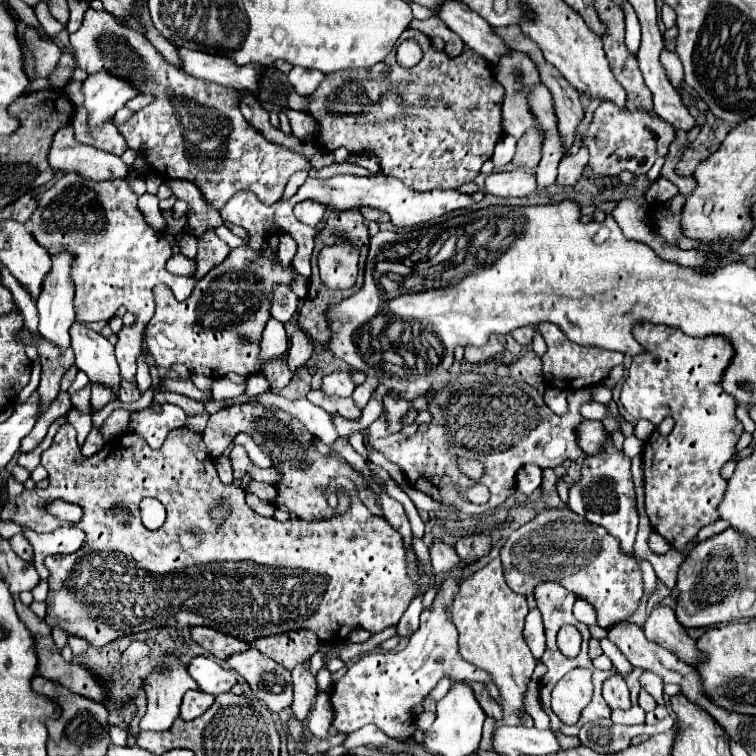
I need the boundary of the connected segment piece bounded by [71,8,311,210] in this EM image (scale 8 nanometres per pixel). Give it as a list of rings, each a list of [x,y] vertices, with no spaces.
[[[87,10],[81,28],[71,34],[71,46],[75,52],[77,66],[85,70],[87,74],[91,72],[109,72],[119,78],[127,78],[131,84],[137,86],[139,94],[153,96],[153,102],[139,112],[135,112],[121,128],[119,132],[127,140],[127,146],[141,152],[147,160],[147,164],[153,168],[153,172],[169,178],[183,178],[201,188],[205,194],[207,202],[219,210],[235,190],[249,188],[263,200],[265,204],[273,204],[283,196],[285,184],[289,176],[297,170],[309,170],[311,164],[307,158],[303,158],[297,152],[291,152],[279,144],[273,144],[263,138],[259,130],[249,126],[245,116],[241,114],[241,98],[247,94],[247,90],[231,90],[213,82],[197,80],[189,74],[185,74],[179,66],[171,66],[157,50],[155,46],[143,36],[141,30],[125,26],[115,20],[113,14],[97,12],[97,10]]]

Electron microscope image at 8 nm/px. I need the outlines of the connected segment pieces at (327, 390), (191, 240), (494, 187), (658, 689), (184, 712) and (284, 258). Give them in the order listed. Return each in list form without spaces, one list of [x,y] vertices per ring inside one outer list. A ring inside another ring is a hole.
[[[331,372],[321,380],[321,392],[327,396],[351,396],[353,388],[351,372]]]
[[[185,232],[183,236],[181,236],[181,240],[179,240],[179,248],[181,248],[181,252],[187,256],[187,258],[195,258],[195,254],[197,254],[197,236],[193,234],[193,232]]]
[[[519,168],[509,172],[491,172],[485,178],[485,192],[493,196],[529,196],[535,188],[535,176]]]
[[[645,672],[641,678],[639,679],[641,687],[655,698],[656,702],[660,705],[666,705],[667,701],[663,696],[663,688],[664,684],[662,683],[662,678],[653,673],[653,672]]]
[[[187,690],[187,694],[183,696],[183,704],[181,704],[181,718],[193,720],[201,716],[211,704],[213,704],[211,694],[201,692],[201,690]]]
[[[281,232],[279,234],[279,249],[277,252],[277,260],[279,264],[286,269],[290,262],[292,262],[294,255],[297,251],[297,244],[290,238],[291,236],[286,232]]]

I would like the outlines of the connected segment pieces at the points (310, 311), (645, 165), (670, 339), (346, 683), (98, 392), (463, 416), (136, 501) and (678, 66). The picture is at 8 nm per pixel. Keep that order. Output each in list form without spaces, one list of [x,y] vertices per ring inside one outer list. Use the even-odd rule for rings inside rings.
[[[309,290],[307,298],[303,300],[303,306],[299,308],[297,324],[299,328],[319,346],[329,340],[329,328],[325,320],[325,310],[329,304],[339,302],[341,298],[347,298],[351,292],[331,292],[331,290]]]
[[[603,102],[593,116],[593,122],[587,130],[585,142],[589,146],[589,166],[595,174],[601,176],[619,176],[621,170],[629,170],[635,176],[647,174],[647,170],[663,156],[667,156],[669,144],[675,140],[677,130],[657,118],[657,114],[643,114],[643,110],[629,112],[619,108],[613,102]]]
[[[637,324],[633,330],[635,338],[647,348],[645,354],[635,356],[629,368],[629,376],[623,382],[621,404],[635,418],[647,418],[655,426],[661,424],[663,418],[671,416],[675,420],[675,428],[669,438],[661,438],[657,430],[643,446],[643,470],[645,470],[645,508],[651,520],[651,526],[675,548],[683,550],[689,540],[697,536],[697,532],[715,522],[719,518],[717,504],[723,500],[727,480],[719,476],[719,468],[731,460],[735,454],[735,444],[743,434],[743,424],[735,416],[737,402],[721,388],[721,372],[727,368],[733,348],[721,336],[705,336],[695,338],[683,334],[679,328],[671,326],[655,326],[655,324]]]
[[[447,576],[429,608],[421,614],[419,630],[409,638],[407,648],[401,652],[373,652],[355,662],[347,674],[335,684],[331,692],[331,704],[335,712],[333,726],[339,732],[355,732],[367,724],[375,724],[391,738],[409,738],[415,732],[415,720],[411,718],[411,708],[421,704],[423,698],[439,684],[441,678],[473,680],[473,682],[493,682],[493,678],[471,666],[459,656],[457,630],[447,614],[447,606],[455,600],[455,590],[463,582],[461,576]]]
[[[91,382],[91,406],[93,410],[101,410],[105,404],[109,402],[115,402],[117,400],[117,392],[105,384],[99,384],[99,382]]]
[[[463,372],[463,374],[455,376],[455,378],[451,378],[443,386],[433,386],[429,392],[433,392],[433,400],[431,400],[431,406],[429,406],[429,412],[433,414],[433,422],[429,424],[429,430],[425,434],[419,434],[419,432],[413,434],[413,436],[391,434],[391,432],[387,432],[387,422],[385,422],[385,416],[381,414],[369,426],[371,444],[405,472],[405,476],[407,476],[407,480],[409,480],[409,484],[413,488],[425,492],[433,500],[439,500],[439,502],[445,502],[445,504],[453,504],[461,512],[483,514],[487,510],[493,510],[493,508],[501,506],[515,492],[517,470],[521,466],[525,466],[525,464],[537,464],[541,468],[555,468],[555,466],[559,466],[567,458],[577,460],[577,458],[583,456],[583,450],[579,448],[579,440],[577,440],[575,428],[579,426],[579,422],[585,420],[581,416],[581,412],[579,412],[581,406],[591,402],[591,392],[587,388],[569,392],[569,414],[565,414],[565,416],[553,414],[549,410],[549,406],[543,402],[543,396],[535,388],[527,386],[521,380],[499,378],[495,374],[479,376],[479,374],[473,374],[473,372]],[[455,456],[481,458],[485,462],[485,476],[481,478],[481,482],[491,490],[491,500],[487,504],[475,506],[473,502],[463,498],[467,488],[471,488],[475,482],[465,478],[455,468]]]
[[[65,423],[55,434],[51,448],[41,456],[41,464],[49,472],[49,488],[43,492],[35,488],[17,498],[21,502],[17,502],[19,512],[13,516],[13,522],[29,524],[35,532],[53,532],[65,524],[43,512],[41,504],[49,498],[75,502],[85,510],[83,520],[77,524],[87,534],[85,544],[73,554],[45,558],[49,570],[45,622],[49,628],[57,626],[67,636],[87,640],[93,648],[103,648],[117,638],[151,628],[183,630],[195,626],[231,634],[247,644],[253,644],[263,636],[295,630],[311,630],[317,634],[319,642],[339,644],[355,628],[365,628],[371,634],[377,634],[383,628],[397,624],[411,598],[417,594],[417,586],[405,572],[401,536],[381,516],[369,512],[359,500],[358,490],[350,479],[338,477],[334,480],[335,485],[346,489],[351,498],[351,506],[345,514],[311,522],[299,518],[277,522],[275,518],[255,514],[245,504],[245,492],[239,486],[223,484],[219,480],[215,462],[207,454],[201,434],[195,434],[189,428],[175,428],[167,434],[159,450],[151,450],[145,438],[137,434],[127,436],[129,446],[123,448],[121,442],[113,442],[107,444],[105,450],[87,458],[81,454],[76,430],[70,423]],[[149,496],[165,506],[166,520],[158,530],[149,530],[141,522],[139,504]],[[217,496],[235,500],[235,518],[221,528],[209,518],[209,506]]]
[[[663,50],[663,58],[661,58],[665,70],[667,70],[667,76],[671,80],[671,84],[675,88],[681,86],[681,80],[683,80],[683,64],[679,60],[679,56],[675,52],[669,52],[669,50]]]

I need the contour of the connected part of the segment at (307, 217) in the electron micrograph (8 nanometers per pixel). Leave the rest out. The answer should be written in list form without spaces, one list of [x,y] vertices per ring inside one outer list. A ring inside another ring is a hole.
[[[303,200],[303,202],[295,204],[293,212],[295,212],[297,220],[301,220],[303,224],[309,224],[309,226],[317,226],[325,216],[325,208],[313,200]]]

